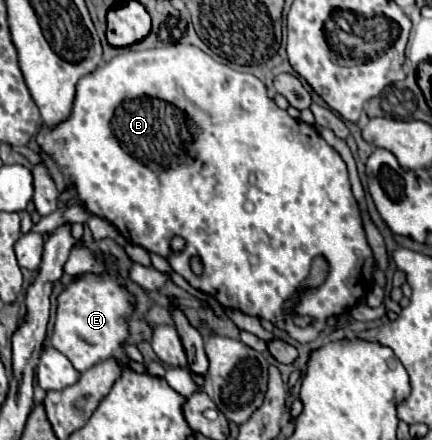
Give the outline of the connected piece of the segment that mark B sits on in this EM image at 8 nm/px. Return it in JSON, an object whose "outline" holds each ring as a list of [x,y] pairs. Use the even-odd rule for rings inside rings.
{"outline":[[[177,43],[177,45],[171,45],[171,47],[163,47],[163,49],[129,51],[127,55],[117,55],[111,61],[99,65],[93,73],[81,77],[81,81],[77,83],[77,93],[75,93],[75,101],[73,101],[73,107],[71,107],[71,115],[65,121],[61,121],[59,125],[55,125],[51,129],[45,127],[45,131],[39,131],[37,133],[37,145],[41,147],[43,153],[47,153],[59,165],[65,181],[75,189],[75,195],[79,197],[79,201],[83,203],[87,213],[93,213],[93,215],[109,221],[111,225],[115,225],[119,229],[119,233],[129,243],[139,245],[139,247],[143,247],[149,253],[157,253],[157,255],[167,257],[169,265],[179,275],[183,275],[185,281],[191,287],[195,287],[195,289],[199,289],[203,293],[213,295],[225,309],[237,309],[237,311],[243,311],[247,315],[255,315],[255,317],[267,319],[267,321],[275,323],[277,327],[285,329],[299,343],[313,341],[321,333],[321,329],[325,327],[325,319],[329,315],[339,315],[345,309],[353,307],[371,289],[371,267],[373,267],[375,261],[373,261],[371,249],[369,249],[367,239],[365,239],[359,205],[357,205],[357,201],[355,201],[355,197],[351,193],[347,165],[341,159],[341,155],[331,145],[327,145],[323,141],[323,137],[315,131],[315,127],[311,127],[311,125],[307,125],[307,123],[303,123],[299,119],[289,117],[289,113],[279,109],[273,99],[267,101],[267,89],[255,75],[241,73],[241,71],[235,71],[235,69],[231,69],[227,65],[221,65],[221,63],[213,61],[207,53],[203,53],[195,45]],[[175,235],[179,235],[179,237],[183,237],[187,241],[185,251],[179,257],[173,257],[171,255],[171,247],[169,247],[171,237],[175,237]],[[317,255],[323,255],[327,259],[329,275],[327,275],[325,283],[319,289],[307,291],[301,297],[301,303],[297,305],[297,313],[299,315],[311,315],[315,319],[315,323],[311,323],[309,327],[295,327],[291,323],[291,319],[287,319],[283,315],[283,311],[281,311],[283,309],[283,301],[287,297],[291,297],[293,291],[297,289],[297,285],[309,275],[311,261]],[[191,257],[199,257],[201,259],[201,263],[203,263],[203,273],[201,275],[195,275],[191,271]]]}

